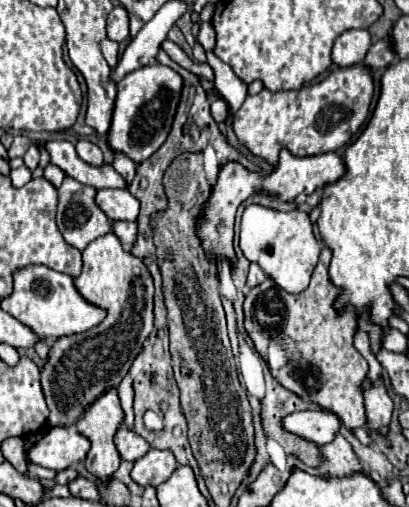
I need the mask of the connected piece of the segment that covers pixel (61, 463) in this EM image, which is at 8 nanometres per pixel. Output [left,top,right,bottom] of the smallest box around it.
[25,428,89,472]

